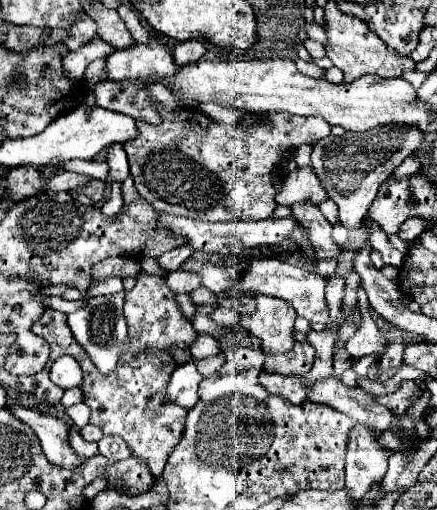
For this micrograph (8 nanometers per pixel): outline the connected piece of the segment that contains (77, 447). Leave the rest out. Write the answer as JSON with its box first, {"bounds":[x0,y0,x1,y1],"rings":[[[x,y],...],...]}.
{"bounds":[68,428,98,458],"rings":[[[70,428],[70,430],[68,430],[68,436],[70,436],[70,448],[72,448],[78,456],[90,458],[90,456],[98,454],[98,446],[96,446],[94,442],[86,442],[76,428]]]}

